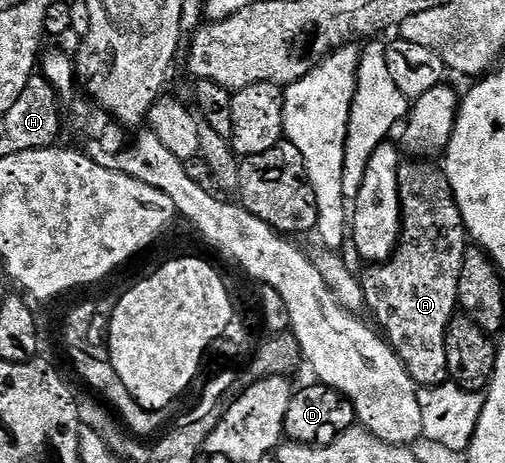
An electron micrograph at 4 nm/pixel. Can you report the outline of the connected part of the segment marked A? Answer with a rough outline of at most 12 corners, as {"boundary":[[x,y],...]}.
{"boundary":[[399,164],[403,221],[361,275],[416,386],[448,380],[469,236],[442,166]]}

